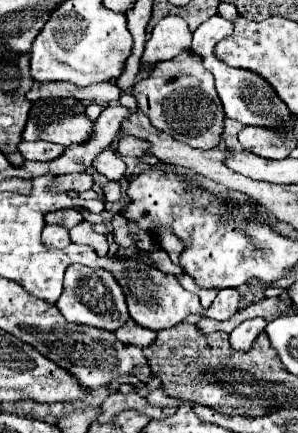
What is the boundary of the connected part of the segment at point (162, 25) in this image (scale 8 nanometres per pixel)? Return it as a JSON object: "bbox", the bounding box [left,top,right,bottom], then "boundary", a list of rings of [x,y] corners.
{"bbox":[140,17,192,73],"boundary":[[[164,17],[156,23],[150,41],[146,43],[144,55],[142,55],[142,67],[140,73],[148,73],[150,67],[158,61],[174,59],[182,51],[190,49],[192,33],[182,17]]]}

